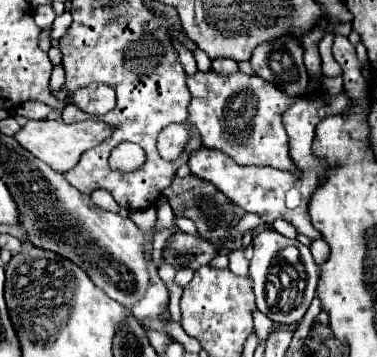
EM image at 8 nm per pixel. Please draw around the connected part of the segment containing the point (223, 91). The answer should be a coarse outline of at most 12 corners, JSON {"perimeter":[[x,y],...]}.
{"perimeter":[[242,72],[188,78],[188,118],[158,140],[188,140],[242,166],[298,172],[280,120],[292,104]]}

